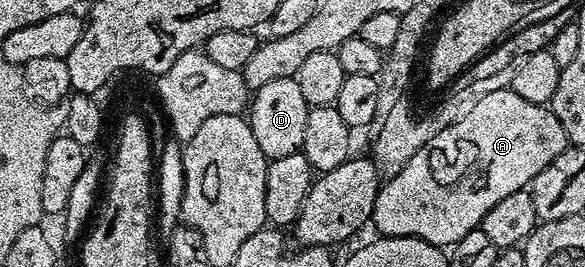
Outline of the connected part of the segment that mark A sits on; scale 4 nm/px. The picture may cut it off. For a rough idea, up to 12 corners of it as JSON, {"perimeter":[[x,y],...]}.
{"perimeter":[[510,88],[380,185],[389,238],[454,247],[562,150]]}

